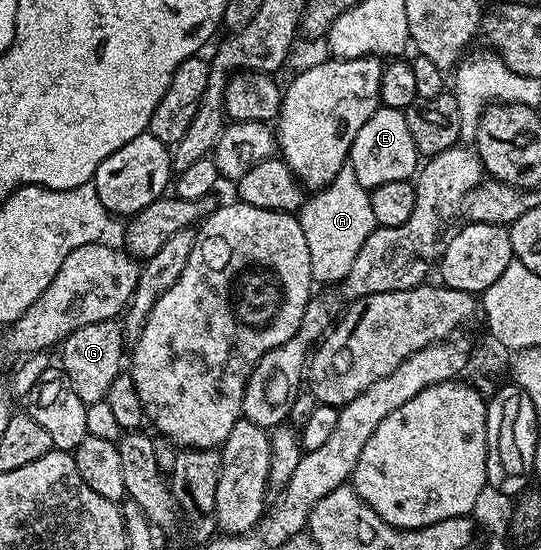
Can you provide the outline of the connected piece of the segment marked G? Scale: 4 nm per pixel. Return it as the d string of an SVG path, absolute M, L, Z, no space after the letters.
M117 319L80 326L80 330L72 330L72 334L68 334L68 338L62 341L60 371L68 378L72 390L76 390L80 402L94 406L105 401L108 386L112 386L112 382L123 371L122 347L127 347L127 344L124 329Z

